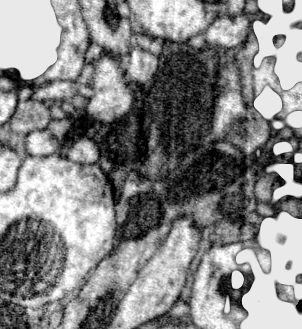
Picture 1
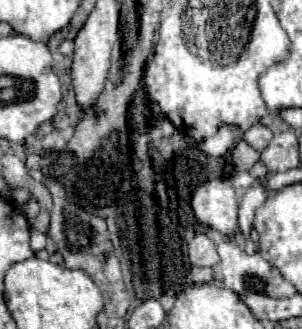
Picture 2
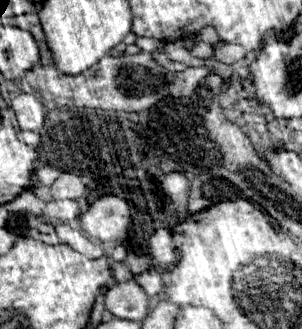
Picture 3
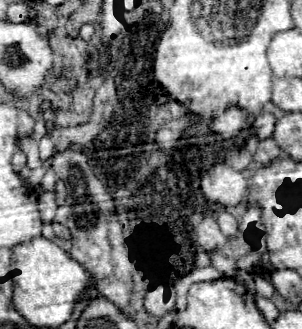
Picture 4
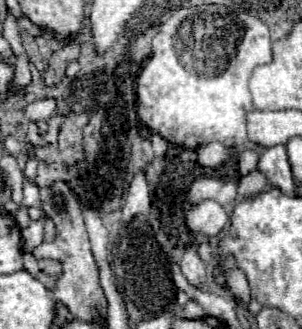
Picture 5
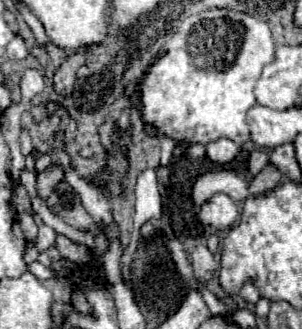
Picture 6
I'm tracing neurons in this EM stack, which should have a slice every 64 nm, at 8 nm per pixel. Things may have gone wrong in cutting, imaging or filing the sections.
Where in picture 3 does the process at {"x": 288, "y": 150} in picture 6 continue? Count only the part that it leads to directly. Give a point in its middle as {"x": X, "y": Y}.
{"x": 126, "y": 300}

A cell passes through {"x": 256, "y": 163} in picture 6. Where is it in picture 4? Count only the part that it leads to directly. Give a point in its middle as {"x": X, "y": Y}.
{"x": 264, "y": 126}

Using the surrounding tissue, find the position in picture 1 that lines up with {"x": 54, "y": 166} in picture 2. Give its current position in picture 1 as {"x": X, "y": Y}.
{"x": 239, "y": 206}

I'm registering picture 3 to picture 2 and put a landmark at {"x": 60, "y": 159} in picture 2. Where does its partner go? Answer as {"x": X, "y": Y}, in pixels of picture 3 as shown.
{"x": 210, "y": 95}

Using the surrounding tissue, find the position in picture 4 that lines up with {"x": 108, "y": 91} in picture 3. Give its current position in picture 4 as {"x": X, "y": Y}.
{"x": 105, "y": 233}

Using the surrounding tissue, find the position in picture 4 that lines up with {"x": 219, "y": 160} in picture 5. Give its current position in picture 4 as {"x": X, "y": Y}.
{"x": 236, "y": 126}

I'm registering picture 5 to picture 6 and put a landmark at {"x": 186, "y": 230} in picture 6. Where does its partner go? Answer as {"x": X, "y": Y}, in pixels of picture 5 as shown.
{"x": 176, "y": 234}

